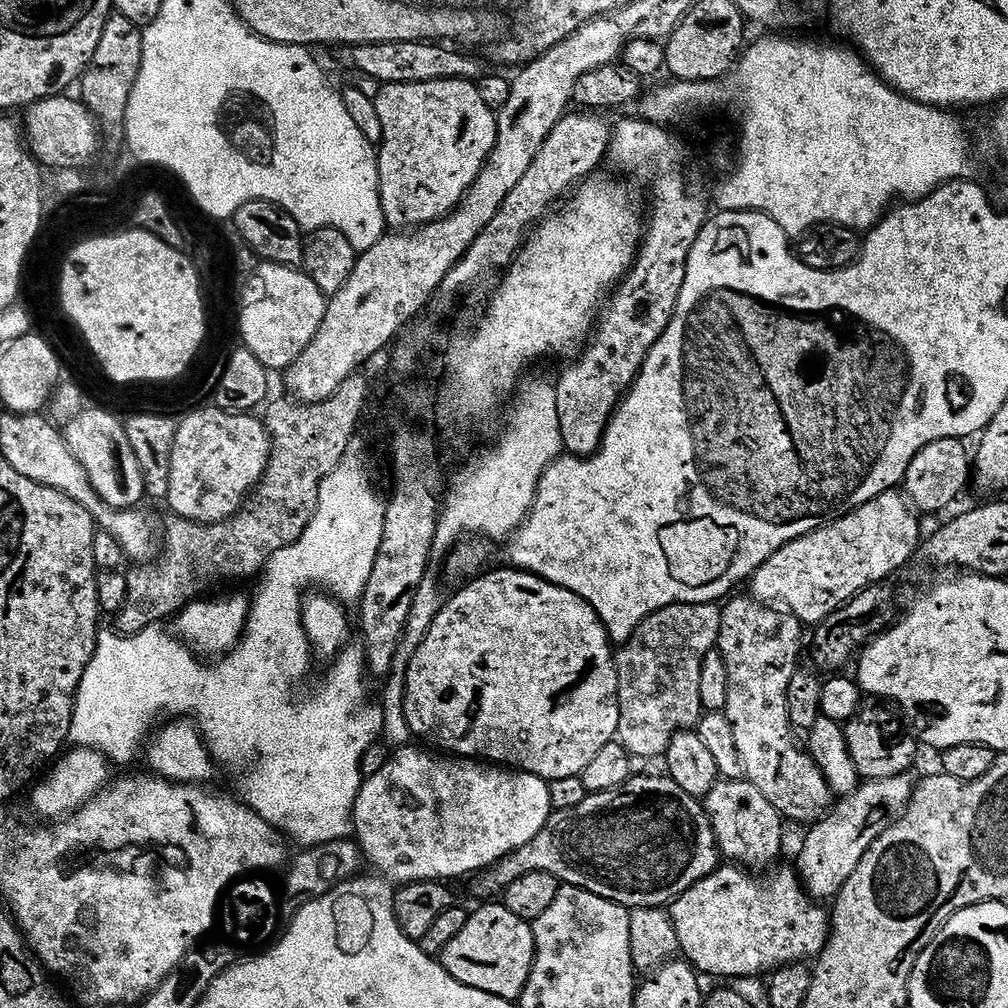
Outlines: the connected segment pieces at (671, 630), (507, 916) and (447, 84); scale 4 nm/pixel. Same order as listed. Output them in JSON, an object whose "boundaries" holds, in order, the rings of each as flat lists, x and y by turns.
{"boundaries":[[[672,604,649,616,636,635,623,645,615,661,620,694,620,725,616,731,618,743,633,758,660,756,667,753,673,736,681,730,692,730,700,723,700,671,709,652,717,647,722,627,722,615,716,604]],[[488,902,480,906,480,909,461,926,456,941,445,946,444,956,442,955,444,968,456,981,474,990,482,990,486,994,494,994,498,998,513,1002,519,1001,524,987,528,985,535,960,536,939,532,933,532,924,527,919,516,917,500,902]],[[429,78,426,80,409,80,407,82,388,82,381,87,379,94,374,97,376,104,376,116,380,119,380,148,378,144,378,175,380,177,381,206,384,208,387,223,392,226,419,226,430,224,434,220,440,220,449,212,455,210,466,193,472,188,472,184,479,178,481,170,488,163,488,157,492,154,492,147,496,144,496,117,495,111,488,109,484,100,471,100,464,96,474,88,473,81,451,78]]]}

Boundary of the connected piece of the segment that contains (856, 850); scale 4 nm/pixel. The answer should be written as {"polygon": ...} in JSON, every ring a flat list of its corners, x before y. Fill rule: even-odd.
{"polygon":[[900,774,887,776,885,780,867,781,861,788,856,789,848,796,841,797,833,803,823,818,811,825,808,837,804,840,804,849,800,852,799,875,809,896,819,898,819,896,835,897,843,888,844,883,856,873,856,868,861,864,862,858,867,854,874,842,887,828,888,824,898,820,908,811,914,800,916,792,915,783,900,784]]}

